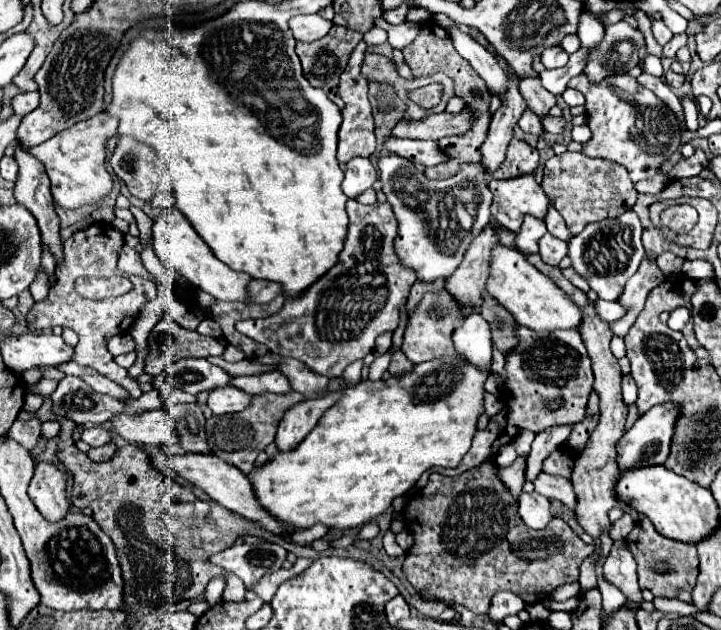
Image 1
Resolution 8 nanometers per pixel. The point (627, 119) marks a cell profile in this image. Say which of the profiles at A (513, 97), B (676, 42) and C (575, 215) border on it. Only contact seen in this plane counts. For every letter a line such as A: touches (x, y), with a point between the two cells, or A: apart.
A: apart
B: apart
C: touches (611, 160)

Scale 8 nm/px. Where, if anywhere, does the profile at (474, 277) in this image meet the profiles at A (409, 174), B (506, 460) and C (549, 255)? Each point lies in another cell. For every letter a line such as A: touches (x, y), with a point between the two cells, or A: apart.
A: touches (467, 249)
B: apart
C: apart

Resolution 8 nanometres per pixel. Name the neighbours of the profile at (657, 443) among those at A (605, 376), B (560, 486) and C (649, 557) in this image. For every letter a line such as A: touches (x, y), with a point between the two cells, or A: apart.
A: touches (616, 449)
B: apart
C: apart

